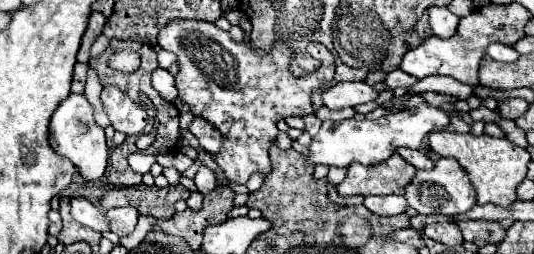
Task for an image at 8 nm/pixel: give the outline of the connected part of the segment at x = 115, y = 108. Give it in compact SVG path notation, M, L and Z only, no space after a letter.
M106 87L102 91L102 103L116 131L126 135L138 135L148 123L148 113L140 109L124 91L118 87Z

